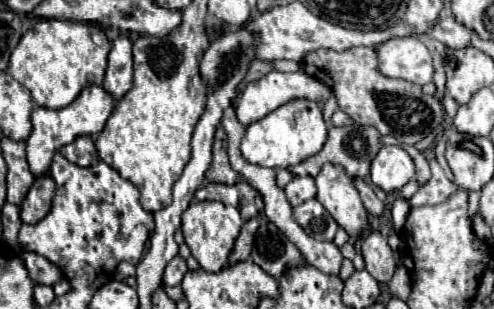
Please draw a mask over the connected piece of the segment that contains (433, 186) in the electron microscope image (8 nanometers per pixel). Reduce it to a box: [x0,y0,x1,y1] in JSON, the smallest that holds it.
[410,159,458,207]

